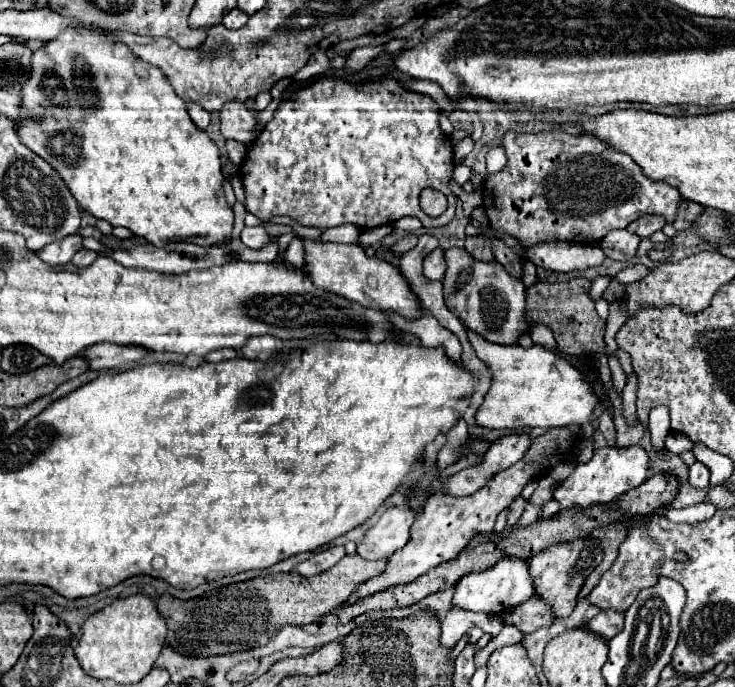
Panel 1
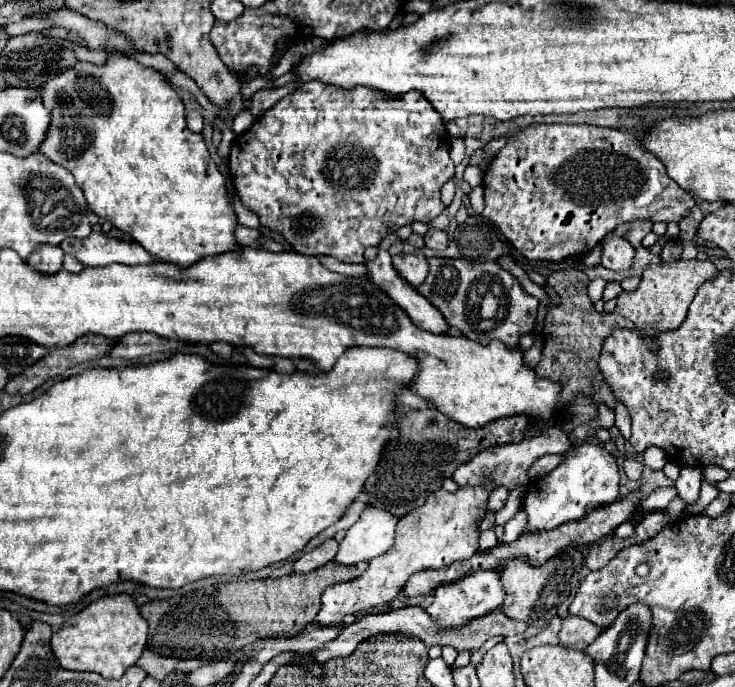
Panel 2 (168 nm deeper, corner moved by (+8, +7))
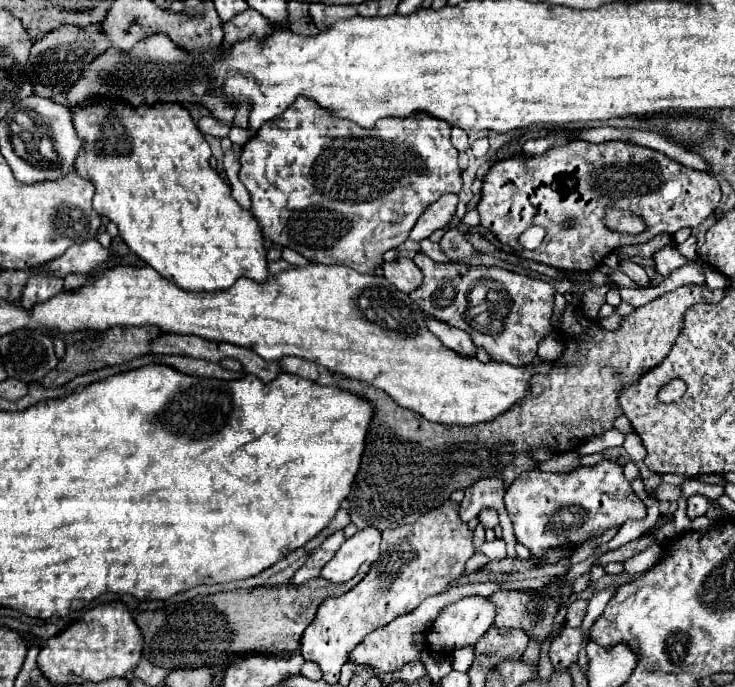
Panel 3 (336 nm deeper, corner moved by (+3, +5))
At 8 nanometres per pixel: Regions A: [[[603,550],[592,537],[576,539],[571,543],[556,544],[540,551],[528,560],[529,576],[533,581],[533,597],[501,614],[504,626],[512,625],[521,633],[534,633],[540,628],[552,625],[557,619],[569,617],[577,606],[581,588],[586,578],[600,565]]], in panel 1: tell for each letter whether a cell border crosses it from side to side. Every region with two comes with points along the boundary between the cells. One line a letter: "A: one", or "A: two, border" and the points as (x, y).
A: two, border (533, 596), (537, 596), (555, 617)

